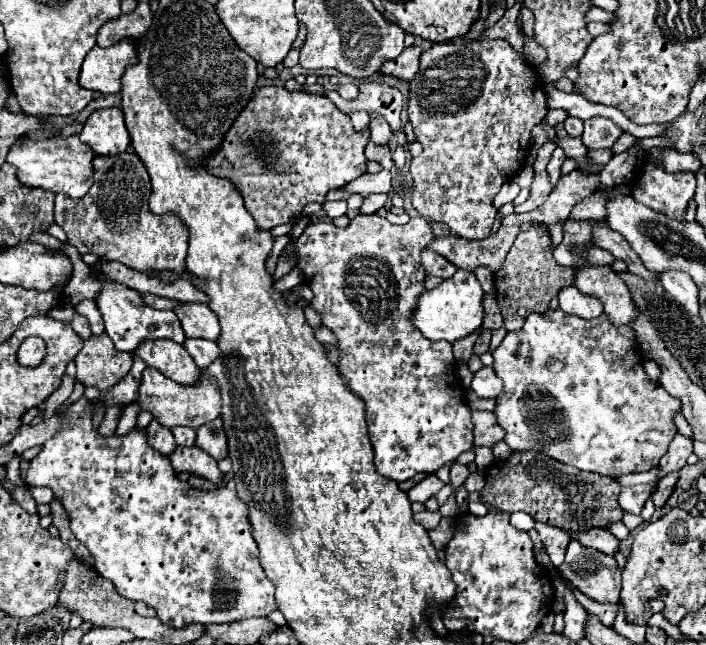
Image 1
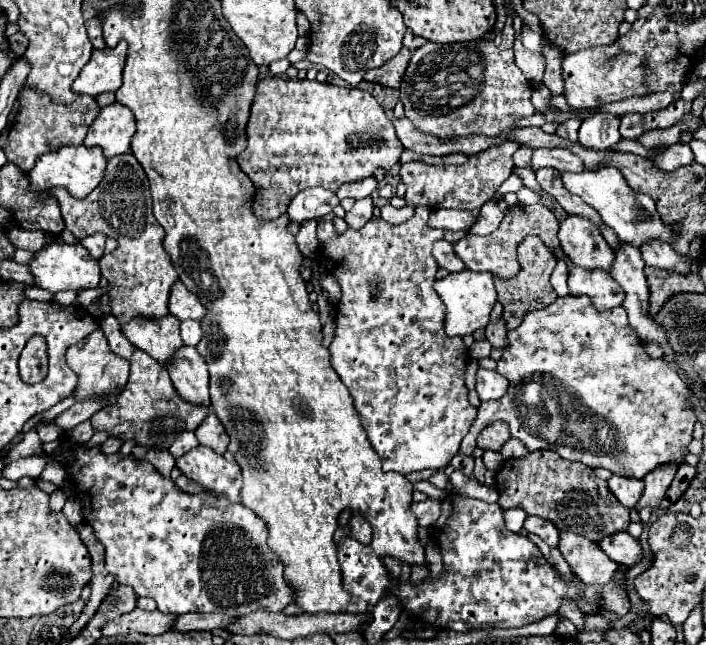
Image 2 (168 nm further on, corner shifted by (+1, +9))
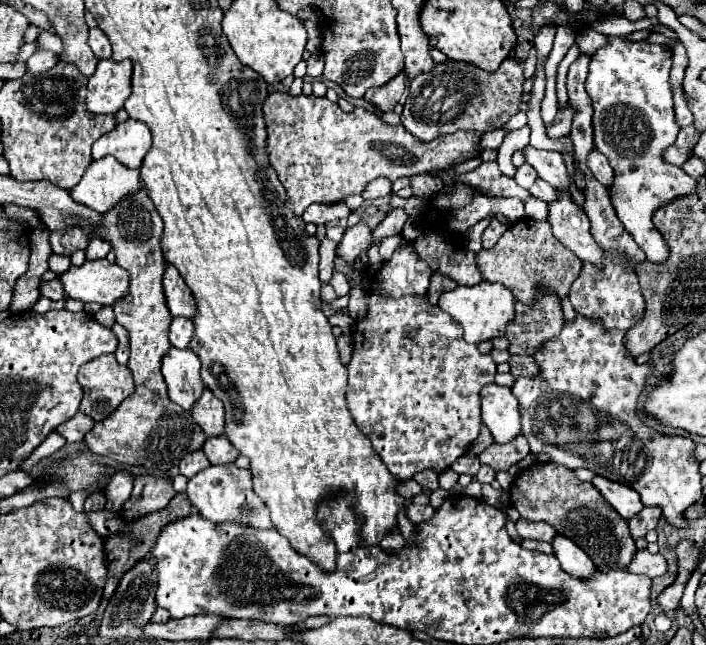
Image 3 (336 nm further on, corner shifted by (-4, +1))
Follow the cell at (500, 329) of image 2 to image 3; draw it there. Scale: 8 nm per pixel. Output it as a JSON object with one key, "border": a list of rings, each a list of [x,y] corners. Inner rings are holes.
{"border":[[[511,356],[509,364],[511,364],[511,374],[513,374],[515,378],[517,378],[517,376],[527,376],[527,378],[531,378],[531,376],[535,376],[535,374],[539,372],[539,366],[537,366],[535,360],[529,358],[529,356]]]}

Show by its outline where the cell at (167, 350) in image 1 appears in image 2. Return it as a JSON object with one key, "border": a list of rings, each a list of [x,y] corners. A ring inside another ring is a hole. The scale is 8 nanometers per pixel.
{"border":[[[194,346],[178,348],[178,354],[174,354],[170,362],[166,362],[166,368],[182,400],[210,406],[206,360]]]}

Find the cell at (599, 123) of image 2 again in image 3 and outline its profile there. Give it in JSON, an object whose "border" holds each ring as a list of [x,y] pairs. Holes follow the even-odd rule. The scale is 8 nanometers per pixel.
{"border":[[[597,148],[591,150],[591,154],[589,154],[589,158],[587,158],[587,164],[589,164],[591,172],[595,174],[595,178],[597,178],[603,186],[609,188],[611,182],[613,182],[613,170],[611,170],[607,158],[603,158],[603,154],[601,154]]]}

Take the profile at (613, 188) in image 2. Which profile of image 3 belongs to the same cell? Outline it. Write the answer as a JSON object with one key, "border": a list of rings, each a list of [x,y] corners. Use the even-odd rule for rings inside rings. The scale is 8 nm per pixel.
{"border":[[[525,146],[523,154],[525,154],[525,162],[535,168],[539,178],[543,178],[555,188],[571,186],[563,164],[563,156],[559,152],[547,152],[547,150],[537,150],[533,146]]]}

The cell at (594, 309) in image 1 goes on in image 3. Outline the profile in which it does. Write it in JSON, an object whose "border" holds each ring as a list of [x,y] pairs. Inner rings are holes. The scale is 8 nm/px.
{"border":[[[603,254],[603,268],[583,262],[583,268],[571,286],[569,300],[577,310],[577,314],[583,314],[585,318],[601,320],[605,330],[613,330],[613,328],[629,330],[645,314],[645,300],[639,290],[637,274],[633,270],[627,270],[627,266],[623,266],[619,254],[613,260],[607,258],[607,254]]]}

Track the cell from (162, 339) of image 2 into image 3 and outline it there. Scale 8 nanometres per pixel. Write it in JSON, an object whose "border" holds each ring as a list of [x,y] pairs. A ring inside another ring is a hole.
{"border":[[[169,348],[167,356],[163,358],[161,370],[169,388],[169,398],[185,410],[191,410],[191,406],[199,400],[199,394],[205,390],[199,368],[201,362],[191,350]]]}

